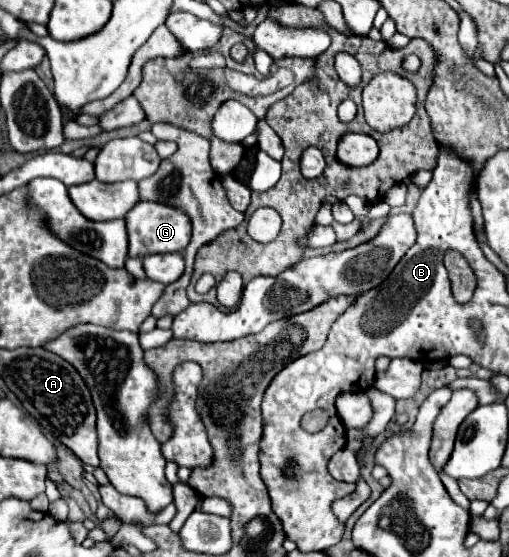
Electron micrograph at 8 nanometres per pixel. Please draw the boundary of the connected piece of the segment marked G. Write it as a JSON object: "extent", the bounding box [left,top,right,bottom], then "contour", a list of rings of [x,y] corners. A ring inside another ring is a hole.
{"extent":[126,201,192,257],"contour":[[[140,201],[126,215],[126,227],[128,227],[130,257],[144,257],[144,255],[150,255],[150,253],[178,253],[178,251],[184,251],[188,241],[190,241],[190,233],[192,233],[190,219],[184,211],[180,211],[176,207],[170,207],[170,205],[156,203],[156,201]]]}

